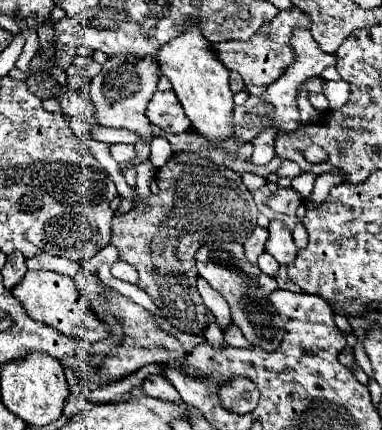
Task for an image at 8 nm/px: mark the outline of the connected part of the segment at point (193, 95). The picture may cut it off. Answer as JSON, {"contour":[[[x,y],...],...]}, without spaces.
{"contour":[[[196,20],[186,22],[186,32],[180,34],[176,40],[164,44],[160,48],[160,64],[164,64],[162,74],[170,78],[174,92],[184,108],[184,114],[192,122],[192,130],[200,136],[204,136],[212,146],[220,146],[220,142],[232,138],[234,122],[234,94],[228,88],[228,70],[208,52],[208,40],[200,36],[200,28],[196,28]]]}

